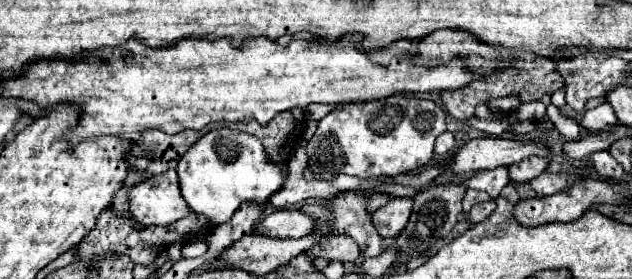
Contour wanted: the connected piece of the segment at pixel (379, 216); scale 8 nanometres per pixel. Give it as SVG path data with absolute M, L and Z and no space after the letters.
M389 199L387 205L373 213L373 225L385 239L395 239L409 221L413 201L411 199Z

